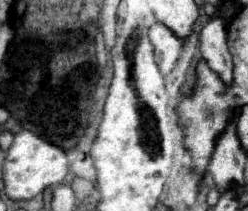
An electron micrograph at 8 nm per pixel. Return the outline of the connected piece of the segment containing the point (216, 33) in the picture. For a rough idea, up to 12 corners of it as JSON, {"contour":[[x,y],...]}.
{"contour":[[220,17],[200,31],[200,51],[220,79],[232,83],[232,55]]}

